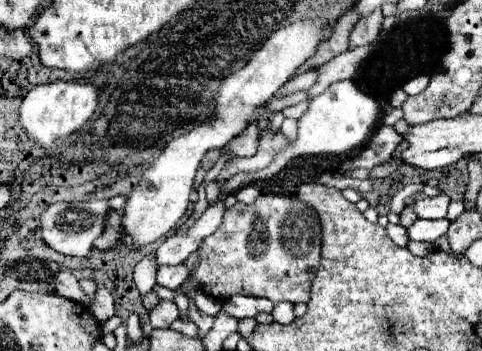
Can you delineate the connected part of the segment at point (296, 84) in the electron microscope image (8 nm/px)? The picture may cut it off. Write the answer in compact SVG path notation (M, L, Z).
M306 71L304 75L296 75L292 81L288 81L288 83L284 85L284 89L280 91L278 99L284 99L284 97L296 93L296 91L306 91L306 89L310 89L310 87L316 83L316 75L318 75L316 71Z

